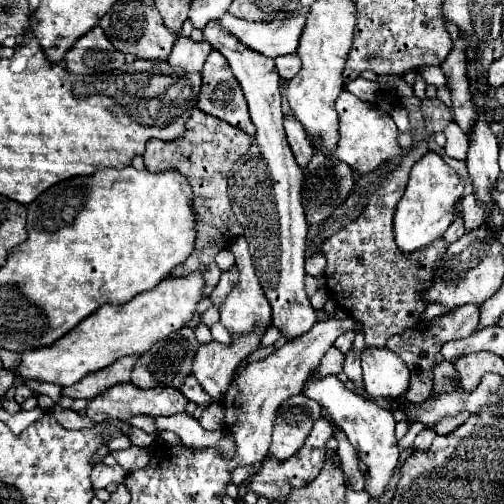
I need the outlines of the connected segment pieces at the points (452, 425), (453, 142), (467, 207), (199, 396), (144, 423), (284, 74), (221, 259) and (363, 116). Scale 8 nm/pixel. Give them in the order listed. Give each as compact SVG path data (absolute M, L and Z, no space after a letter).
M460 413L460 415L456 415L456 417L450 417L450 419L442 419L436 427L434 427L434 431L436 433L440 433L440 435L446 435L446 433L452 433L458 425L462 425L462 421L466 421L466 417L468 417L468 413Z
M448 123L448 127L444 129L444 135L446 135L444 153L448 157L464 161L466 159L466 151L468 151L468 141L466 141L464 131L456 123Z
M466 195L466 197L462 197L460 205L462 205L462 213L464 213L464 229L466 229L466 233L478 229L478 227L484 223L486 215L484 215L482 207L476 205L474 195Z
M190 375L182 385L180 385L180 391L184 393L184 397L192 403L196 403L200 409L208 409L212 405L212 397L198 385L196 377Z
M136 415L136 417L130 419L130 423L132 423L134 427L138 427L138 429L146 431L146 433L156 433L156 431L158 431L158 429L156 429L156 421L154 421L154 417L150 417L150 415Z
M282 55L276 59L276 69L282 79L290 81L300 71L300 57L298 55Z
M222 249L222 251L215 256L215 261L222 271L226 271L226 269L230 269L230 267L234 265L234 255L230 253L230 249Z
M342 91L336 99L336 111L340 117L340 139L338 149L332 153L340 161L348 163L360 175L380 167L384 161L396 159L402 155L402 147L398 143L398 127L390 115L382 115L374 103L366 103L352 95L350 91Z

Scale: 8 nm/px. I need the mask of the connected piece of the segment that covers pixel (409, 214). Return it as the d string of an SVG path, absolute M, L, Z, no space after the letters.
M428 151L412 167L406 191L396 205L394 237L398 249L404 253L412 253L440 239L448 229L448 225L452 223L452 209L454 203L460 199L462 191L464 191L464 179L456 171L452 171L438 153Z

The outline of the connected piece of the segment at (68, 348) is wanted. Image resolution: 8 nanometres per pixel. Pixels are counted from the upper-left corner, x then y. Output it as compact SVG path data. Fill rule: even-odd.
M190 273L180 279L166 277L154 289L136 295L124 305L102 305L52 347L22 353L22 363L16 369L16 375L66 387L126 355L142 355L150 351L156 341L182 329L194 317L198 303L204 299L204 287L206 279L200 273Z

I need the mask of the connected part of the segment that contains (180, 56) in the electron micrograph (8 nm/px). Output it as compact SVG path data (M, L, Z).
M178 37L178 41L174 43L174 49L168 57L168 63L172 67L180 67L186 73L190 71L200 71L208 53L210 53L210 43L206 41L192 41L190 37Z

